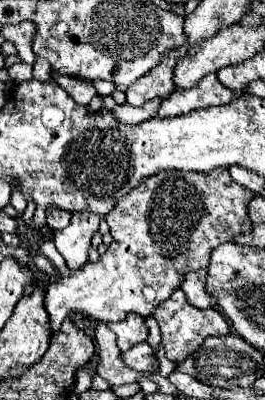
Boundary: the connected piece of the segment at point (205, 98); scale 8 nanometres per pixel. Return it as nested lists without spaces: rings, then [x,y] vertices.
[[[209,74],[191,90],[171,92],[169,98],[165,98],[161,108],[159,108],[159,118],[179,116],[179,114],[199,110],[199,108],[207,108],[207,106],[221,106],[221,104],[227,104],[233,98],[239,98],[243,94],[245,94],[243,90],[241,92],[239,90],[227,90],[219,82],[217,74]]]

